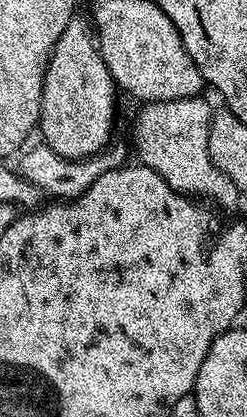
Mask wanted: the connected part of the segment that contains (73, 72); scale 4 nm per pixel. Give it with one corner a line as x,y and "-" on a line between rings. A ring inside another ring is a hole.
72,17
65,31
61,31
61,39
57,39
55,49
51,52
41,91
41,111
37,126
38,132
43,132
42,144
57,151
57,155
74,161
80,161
82,157
92,157
94,153
100,153
107,148
112,140
111,124
115,121
115,93
117,94
117,86
109,75
109,67
105,67
105,59
101,59
92,22
87,19
82,21
81,17

